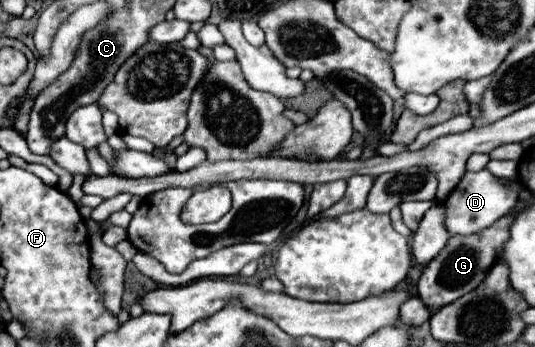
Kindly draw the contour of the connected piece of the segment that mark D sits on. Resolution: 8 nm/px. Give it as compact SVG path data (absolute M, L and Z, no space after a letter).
M489 170L479 172L465 172L463 180L455 190L445 198L445 228L449 236L469 236L489 228L499 218L507 216L509 212L519 208L519 184L501 184Z

